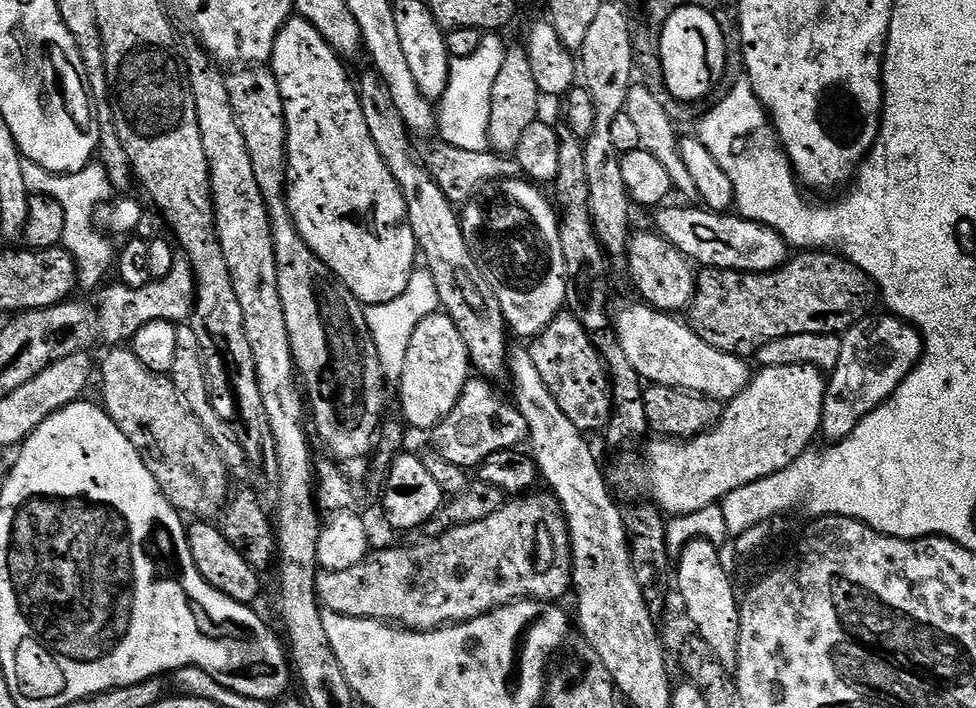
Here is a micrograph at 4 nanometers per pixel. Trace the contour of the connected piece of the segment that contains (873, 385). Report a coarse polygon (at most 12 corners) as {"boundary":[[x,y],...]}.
{"boundary":[[891,314],[843,333],[822,436],[839,442],[920,363],[924,338]]}

